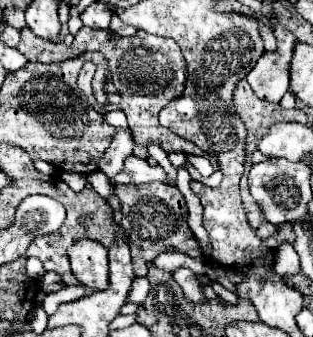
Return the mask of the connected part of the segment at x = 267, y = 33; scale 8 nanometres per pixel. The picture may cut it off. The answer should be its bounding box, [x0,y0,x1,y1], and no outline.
[259,20,277,52]

